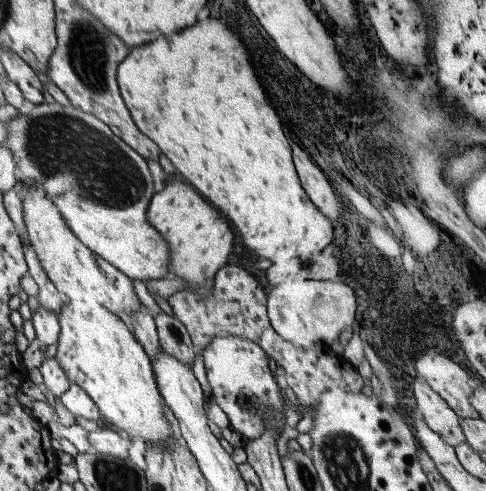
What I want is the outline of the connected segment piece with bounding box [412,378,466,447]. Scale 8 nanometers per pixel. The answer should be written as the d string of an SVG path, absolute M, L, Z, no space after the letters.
M418 378L413 384L415 403L422 412L423 421L442 440L455 447L465 442L465 434L462 430L459 416L450 408L450 405L438 394L434 392L426 380Z

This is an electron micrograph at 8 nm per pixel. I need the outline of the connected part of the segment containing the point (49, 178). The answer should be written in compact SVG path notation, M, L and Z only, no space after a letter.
M44 102L26 105L19 113L6 123L8 138L2 142L2 146L10 148L14 154L17 180L26 188L34 188L34 184L38 184L42 190L46 190L48 198L58 208L74 236L78 236L82 244L86 244L92 252L102 256L128 278L147 282L171 277L172 272L168 272L170 248L158 230L146 220L146 212L155 193L147 161L118 138L106 123L75 106Z

